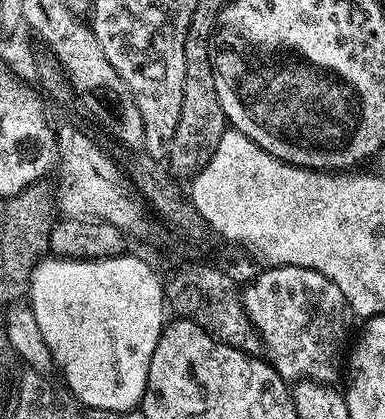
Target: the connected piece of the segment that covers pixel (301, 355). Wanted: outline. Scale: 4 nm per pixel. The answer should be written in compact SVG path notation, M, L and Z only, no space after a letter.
M268 267L248 288L243 288L242 298L246 313L264 343L267 362L271 363L283 379L332 385L339 375L341 378L340 362L345 362L346 348L349 346L350 308L346 297L342 297L342 289L338 289L334 281L305 267Z

